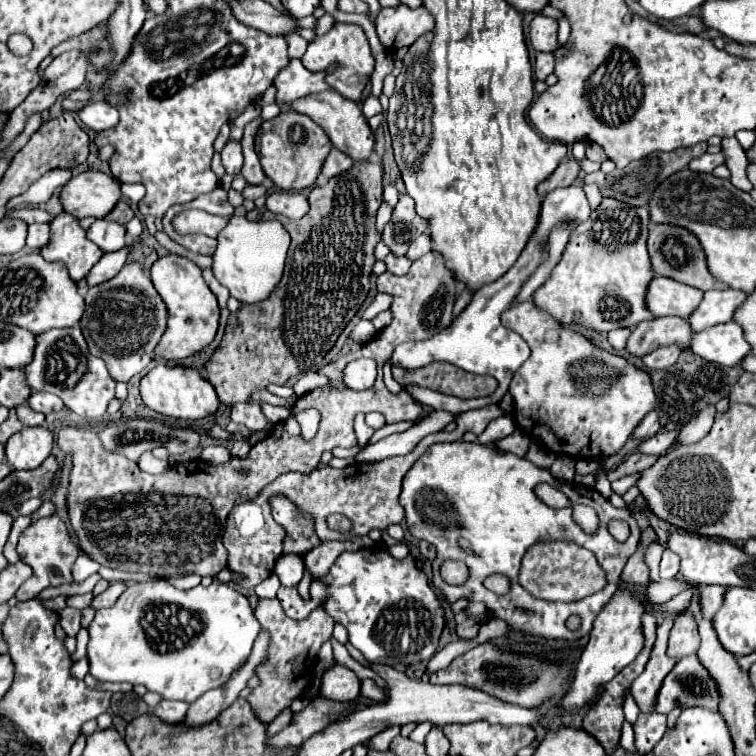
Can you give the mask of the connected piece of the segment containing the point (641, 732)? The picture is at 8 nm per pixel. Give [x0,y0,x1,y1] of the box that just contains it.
[634,713,666,755]

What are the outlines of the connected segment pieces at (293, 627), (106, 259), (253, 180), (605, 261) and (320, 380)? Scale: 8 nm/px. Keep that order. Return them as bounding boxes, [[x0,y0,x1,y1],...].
[[248,599,334,723],[86,245,134,287],[242,119,266,185],[534,197,654,333],[294,371,328,397]]

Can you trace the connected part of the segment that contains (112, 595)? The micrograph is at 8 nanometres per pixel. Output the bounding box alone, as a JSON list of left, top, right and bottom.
[92,583,126,609]

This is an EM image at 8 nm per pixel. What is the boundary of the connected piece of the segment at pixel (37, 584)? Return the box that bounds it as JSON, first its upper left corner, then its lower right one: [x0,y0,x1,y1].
[16,515,80,601]

